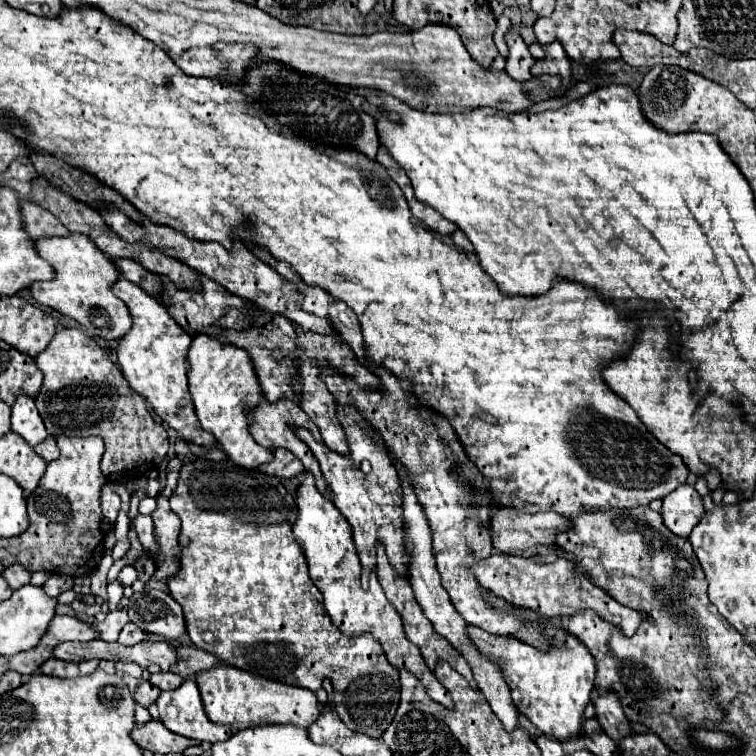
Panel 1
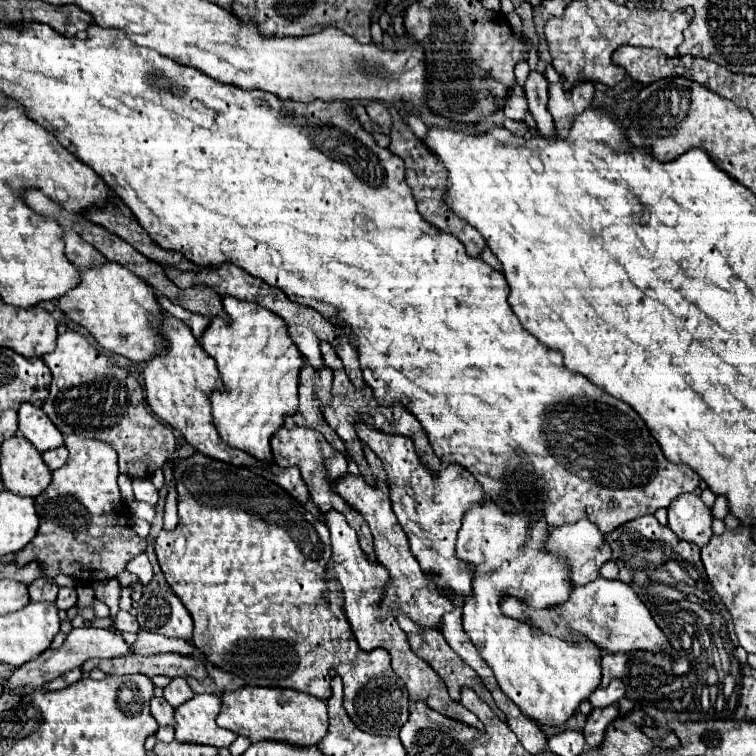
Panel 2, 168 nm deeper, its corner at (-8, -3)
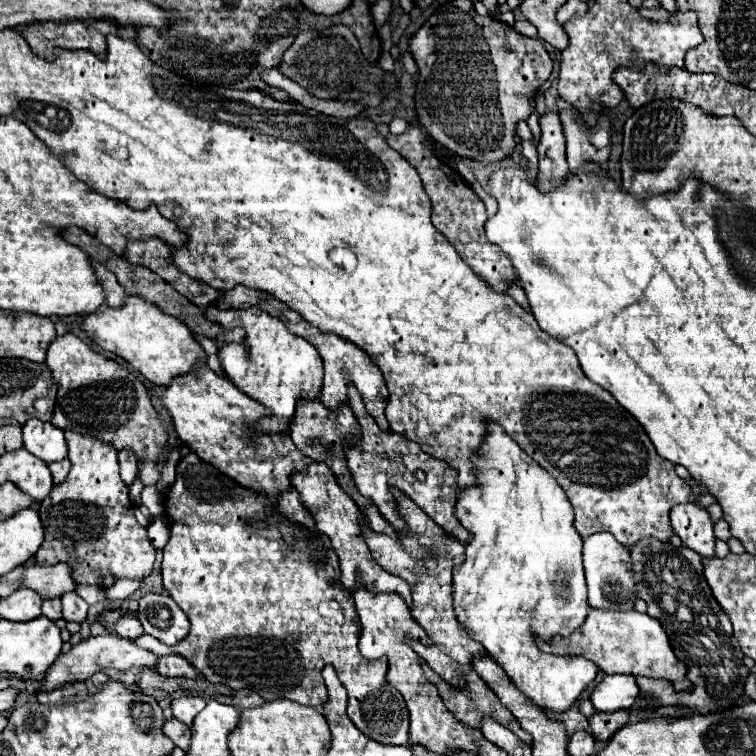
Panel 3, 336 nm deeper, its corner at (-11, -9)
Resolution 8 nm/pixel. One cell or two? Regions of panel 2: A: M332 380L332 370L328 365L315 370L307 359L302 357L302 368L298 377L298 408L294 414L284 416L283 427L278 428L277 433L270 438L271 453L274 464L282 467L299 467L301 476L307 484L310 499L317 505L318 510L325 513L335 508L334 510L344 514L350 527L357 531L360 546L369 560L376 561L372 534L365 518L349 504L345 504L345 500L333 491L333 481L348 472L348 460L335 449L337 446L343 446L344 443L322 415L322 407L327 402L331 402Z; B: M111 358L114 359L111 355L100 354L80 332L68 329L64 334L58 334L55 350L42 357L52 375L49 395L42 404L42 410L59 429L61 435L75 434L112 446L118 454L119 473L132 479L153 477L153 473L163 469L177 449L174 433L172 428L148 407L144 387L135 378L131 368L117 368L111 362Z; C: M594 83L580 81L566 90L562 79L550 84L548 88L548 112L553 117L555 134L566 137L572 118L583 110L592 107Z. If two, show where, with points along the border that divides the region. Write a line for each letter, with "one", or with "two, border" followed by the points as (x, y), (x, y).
A: two, border (283, 426), (290, 428), (297, 424), (303, 424), (317, 429), (334, 448)
B: one
C: one

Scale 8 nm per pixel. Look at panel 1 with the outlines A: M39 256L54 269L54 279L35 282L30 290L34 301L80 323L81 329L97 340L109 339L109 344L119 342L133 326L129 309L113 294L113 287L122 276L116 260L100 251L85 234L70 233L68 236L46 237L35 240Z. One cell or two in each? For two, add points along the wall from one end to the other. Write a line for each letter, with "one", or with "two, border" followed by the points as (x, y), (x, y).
A: one

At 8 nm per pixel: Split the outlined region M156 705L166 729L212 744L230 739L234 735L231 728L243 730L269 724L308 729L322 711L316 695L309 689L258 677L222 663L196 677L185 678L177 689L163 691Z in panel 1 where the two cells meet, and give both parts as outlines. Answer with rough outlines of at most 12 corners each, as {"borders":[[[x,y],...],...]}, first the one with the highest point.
{"borders":[[[219,664],[196,675],[212,723],[308,727],[313,692]],[[194,676],[160,693],[161,723],[214,744],[234,735],[209,720]]]}

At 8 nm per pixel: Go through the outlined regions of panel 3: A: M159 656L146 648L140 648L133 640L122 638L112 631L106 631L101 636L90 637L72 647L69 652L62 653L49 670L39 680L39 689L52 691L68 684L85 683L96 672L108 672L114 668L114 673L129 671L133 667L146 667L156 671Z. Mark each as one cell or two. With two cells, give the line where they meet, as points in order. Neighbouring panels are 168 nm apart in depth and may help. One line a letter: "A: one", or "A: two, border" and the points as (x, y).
A: one

